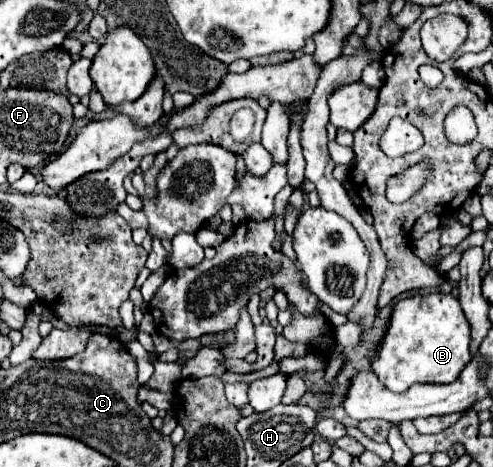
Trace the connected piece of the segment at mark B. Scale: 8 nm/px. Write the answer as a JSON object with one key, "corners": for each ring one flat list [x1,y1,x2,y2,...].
{"corners":[[446,293,412,295,392,307,382,341,370,357,372,371,390,391,406,391,414,383,452,383,470,361,470,325,460,301]]}

